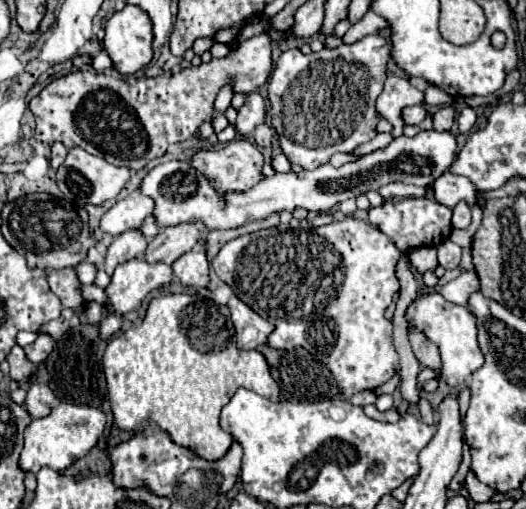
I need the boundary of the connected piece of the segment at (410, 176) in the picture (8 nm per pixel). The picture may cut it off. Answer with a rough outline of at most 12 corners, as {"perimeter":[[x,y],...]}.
{"perimeter":[[453,132],[399,136],[357,162],[217,192],[187,160],[139,190],[159,226],[211,230],[305,208],[329,212],[389,182],[431,186]]}

